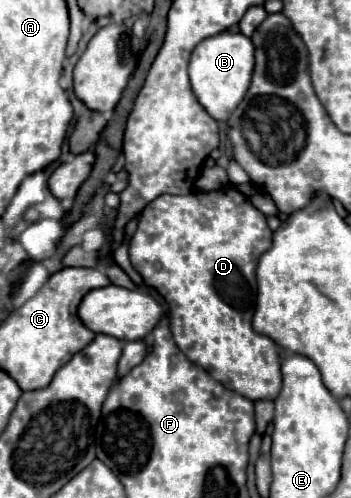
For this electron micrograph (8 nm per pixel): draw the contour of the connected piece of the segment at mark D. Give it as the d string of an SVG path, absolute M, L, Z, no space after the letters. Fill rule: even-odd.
M232 185L228 189L210 191L210 193L198 191L198 193L188 193L188 195L160 195L150 205L146 205L146 209L142 211L142 217L138 221L138 229L136 229L136 233L134 233L132 241L130 241L130 263L142 275L144 283L148 287L154 287L166 299L166 303L170 307L170 331L172 331L174 341L180 347L180 351L184 351L184 355L188 355L190 361L204 367L216 381L224 383L224 387L244 395L250 401L260 401L260 399L274 401L276 395L280 393L280 387L282 387L280 357L278 357L278 351L276 351L276 343L270 337L258 335L252 329L252 315L254 315L254 305L256 305L256 263L258 263L260 255L264 251L268 251L270 245L272 245L272 231L270 231L270 227L266 223L266 217L250 203L248 197L244 197Z

